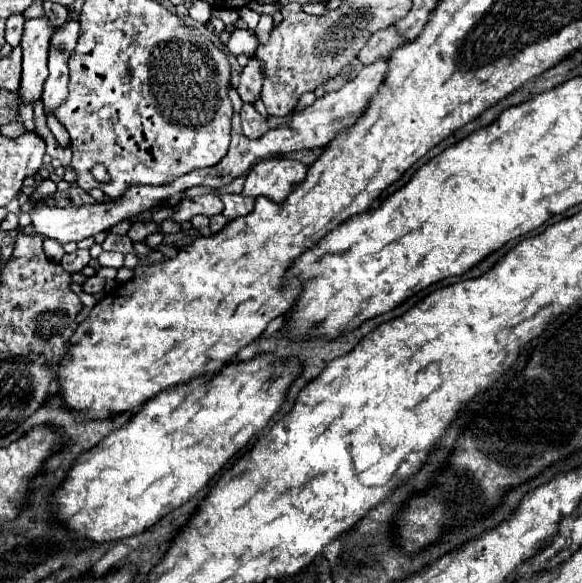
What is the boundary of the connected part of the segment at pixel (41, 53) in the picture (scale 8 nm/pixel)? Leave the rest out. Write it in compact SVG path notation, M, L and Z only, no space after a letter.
M25 18L25 28L21 36L23 48L23 78L21 78L21 98L25 102L35 102L41 98L43 82L47 78L47 52L49 40L55 28L47 24L47 18Z

